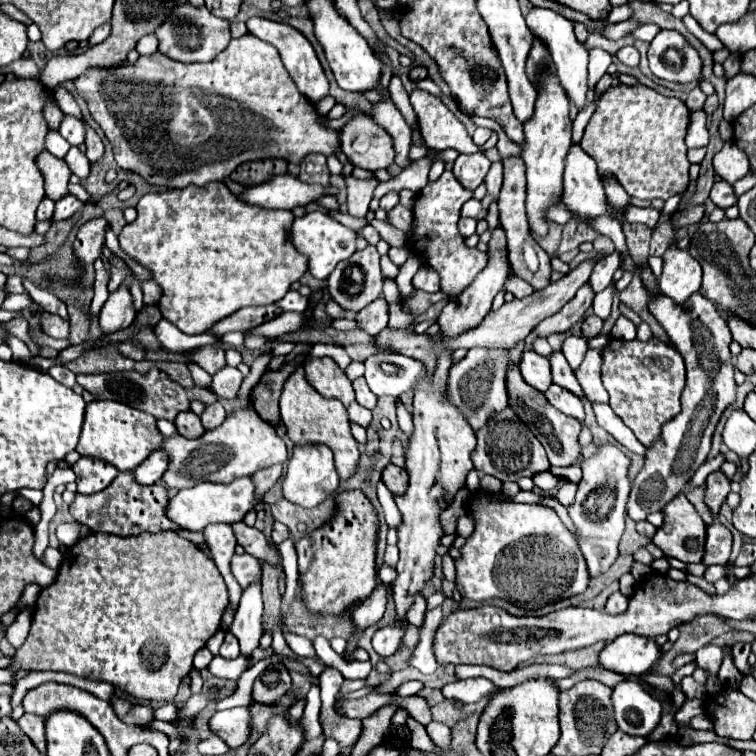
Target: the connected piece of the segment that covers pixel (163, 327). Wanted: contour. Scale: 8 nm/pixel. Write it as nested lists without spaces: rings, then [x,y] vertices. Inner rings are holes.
[[[161,320],[155,326],[155,336],[157,336],[161,348],[169,350],[169,352],[191,352],[195,348],[215,344],[215,338],[211,338],[211,334],[203,332],[203,334],[197,334],[197,336],[187,336],[167,320]]]

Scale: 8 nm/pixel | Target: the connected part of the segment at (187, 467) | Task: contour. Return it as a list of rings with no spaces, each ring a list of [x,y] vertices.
[[[237,410],[227,420],[215,428],[207,430],[201,438],[189,440],[179,434],[163,438],[159,450],[167,454],[167,470],[161,482],[167,488],[191,488],[199,482],[219,482],[229,484],[237,478],[251,476],[261,468],[269,468],[273,464],[283,464],[287,460],[287,448],[283,440],[277,436],[275,428],[261,420],[255,410]]]

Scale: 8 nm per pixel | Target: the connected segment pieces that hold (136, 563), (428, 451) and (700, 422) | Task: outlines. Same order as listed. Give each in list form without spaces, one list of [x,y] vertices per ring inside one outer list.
[[[157,532],[157,534],[139,534],[139,536],[113,536],[113,534],[89,534],[87,538],[83,538],[81,542],[77,542],[75,546],[71,546],[65,556],[63,556],[63,564],[59,568],[57,580],[43,588],[37,602],[35,602],[35,612],[33,612],[33,622],[31,622],[31,630],[27,640],[23,642],[21,648],[15,650],[13,654],[13,664],[7,666],[9,672],[19,672],[19,670],[55,670],[55,672],[67,672],[67,674],[75,674],[81,678],[91,678],[97,682],[109,682],[113,684],[117,690],[125,692],[127,696],[135,698],[135,700],[153,700],[153,702],[169,702],[175,698],[177,688],[181,684],[181,678],[189,674],[191,666],[193,666],[193,656],[197,650],[201,650],[205,646],[205,642],[221,628],[221,616],[223,610],[227,608],[227,588],[223,582],[223,576],[219,574],[215,562],[211,558],[207,558],[193,542],[177,536],[175,532]]]
[[[443,352],[437,362],[437,370],[433,382],[421,380],[415,388],[413,398],[413,424],[415,434],[409,438],[409,448],[405,450],[405,470],[409,472],[409,488],[405,494],[395,496],[395,502],[401,510],[403,524],[397,528],[399,534],[399,562],[397,562],[397,580],[393,582],[395,606],[399,612],[399,620],[405,620],[407,608],[413,604],[413,594],[421,592],[425,582],[433,576],[433,558],[435,546],[443,536],[439,524],[441,506],[437,500],[445,494],[455,494],[467,478],[467,472],[473,468],[471,452],[475,450],[475,434],[463,414],[451,406],[445,394],[445,380],[451,368],[451,352]]]
[[[695,292],[687,300],[685,308],[665,294],[651,294],[649,310],[665,328],[675,348],[681,352],[687,366],[687,384],[681,394],[681,412],[663,426],[657,444],[647,448],[645,466],[633,480],[627,514],[635,522],[645,520],[651,512],[661,512],[663,506],[673,500],[673,496],[683,492],[695,470],[707,460],[715,424],[719,422],[723,410],[735,400],[737,386],[729,352],[729,326],[725,318],[715,310],[715,306],[707,298],[703,298],[703,294]]]

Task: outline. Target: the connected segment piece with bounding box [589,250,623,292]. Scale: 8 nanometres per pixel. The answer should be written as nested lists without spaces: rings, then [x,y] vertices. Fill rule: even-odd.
[[[615,250],[613,254],[605,256],[603,260],[599,260],[599,262],[595,264],[595,268],[593,268],[591,278],[589,278],[589,284],[593,286],[593,290],[595,290],[595,292],[605,290],[605,288],[611,284],[615,270],[621,268],[621,264],[623,264],[623,256],[621,256],[617,250]]]

